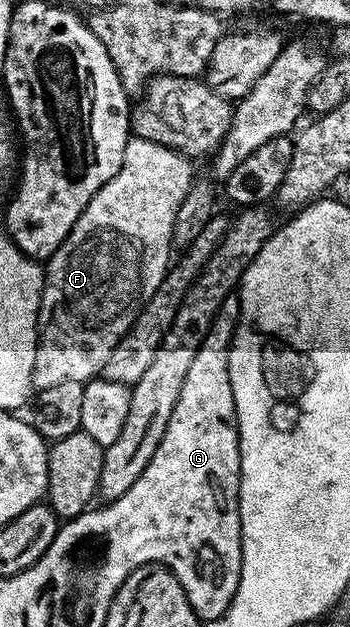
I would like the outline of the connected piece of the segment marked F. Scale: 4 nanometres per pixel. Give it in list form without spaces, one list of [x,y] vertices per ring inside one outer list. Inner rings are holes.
[[[140,137],[128,140],[125,147],[125,159],[121,163],[121,171],[117,171],[117,175],[113,175],[113,179],[109,179],[109,183],[105,183],[105,187],[101,187],[101,191],[97,191],[97,195],[93,195],[93,199],[89,199],[89,203],[85,207],[85,211],[81,211],[81,219],[77,219],[73,231],[69,231],[69,235],[61,243],[61,247],[57,247],[57,251],[46,262],[43,297],[39,301],[39,346],[31,376],[31,384],[36,390],[53,387],[53,383],[61,383],[65,379],[86,383],[102,374],[105,359],[109,359],[113,347],[117,347],[119,340],[127,334],[129,327],[135,322],[137,315],[153,295],[153,291],[157,291],[157,287],[163,281],[163,276],[167,274],[169,262],[172,260],[170,241],[173,235],[174,220],[177,219],[178,208],[181,207],[182,200],[185,199],[193,182],[191,165],[192,162],[182,153],[173,151],[169,147],[149,143]]]

